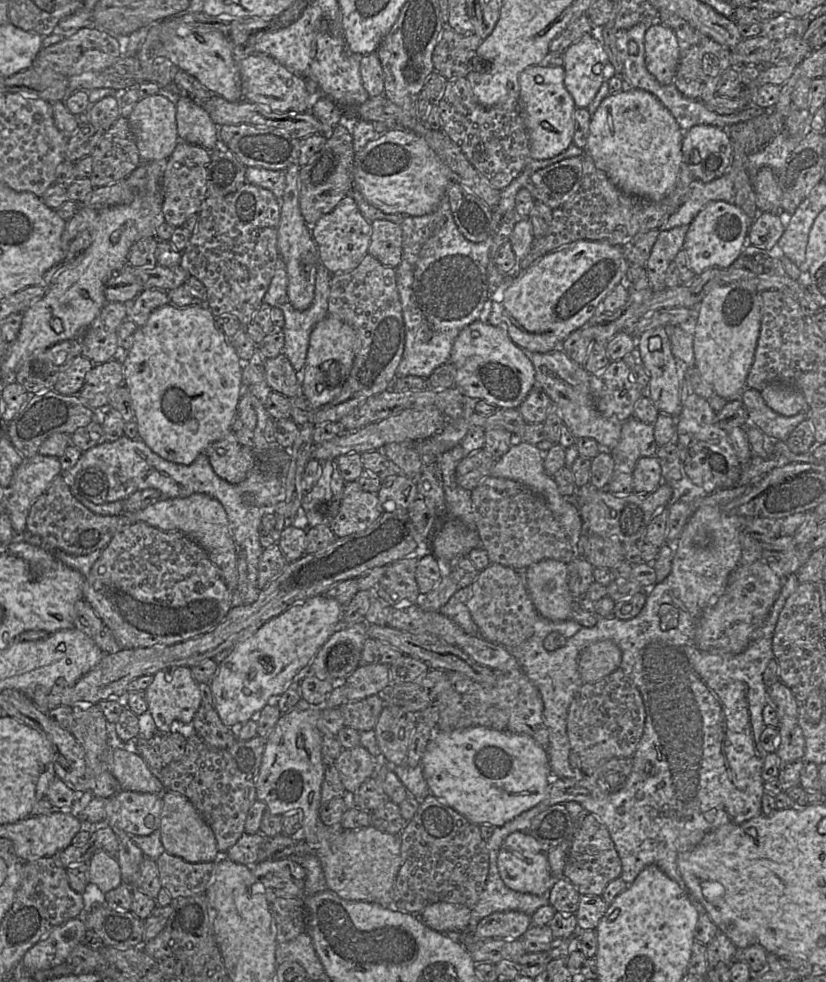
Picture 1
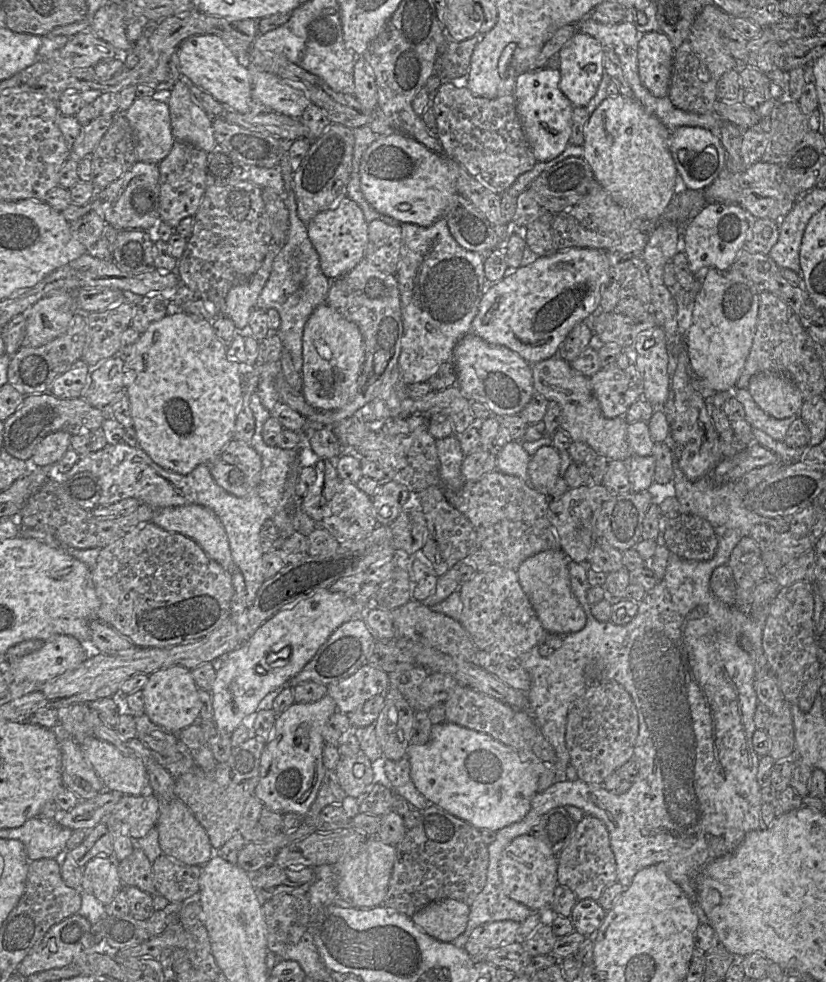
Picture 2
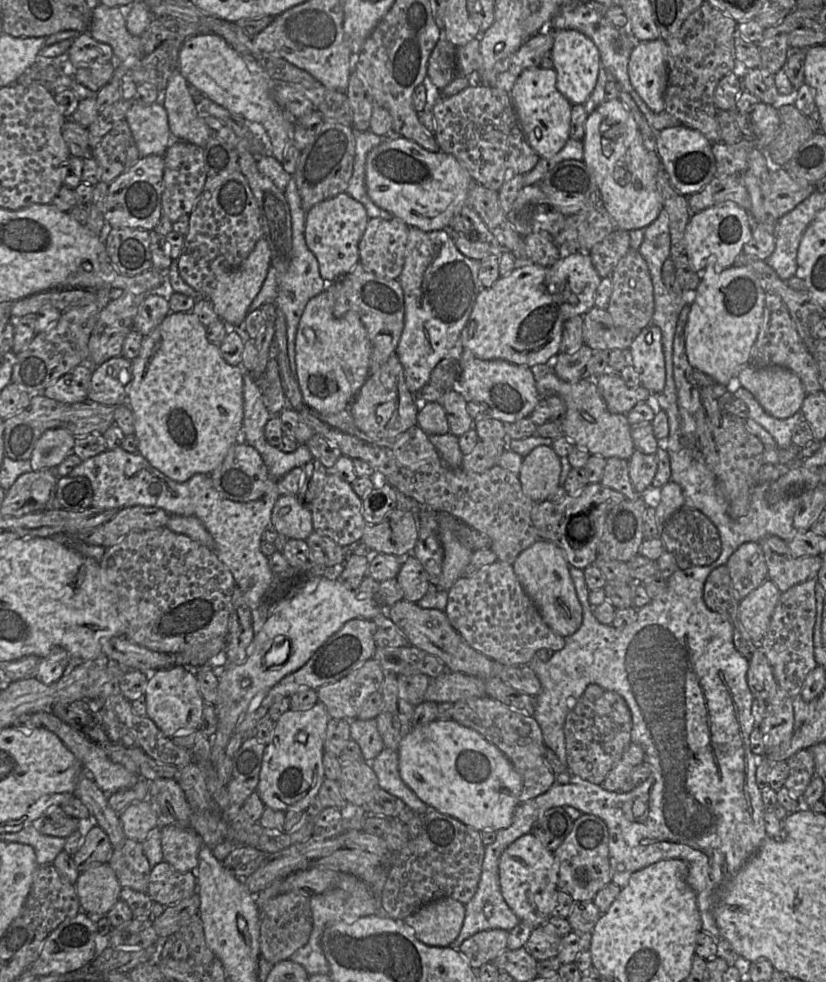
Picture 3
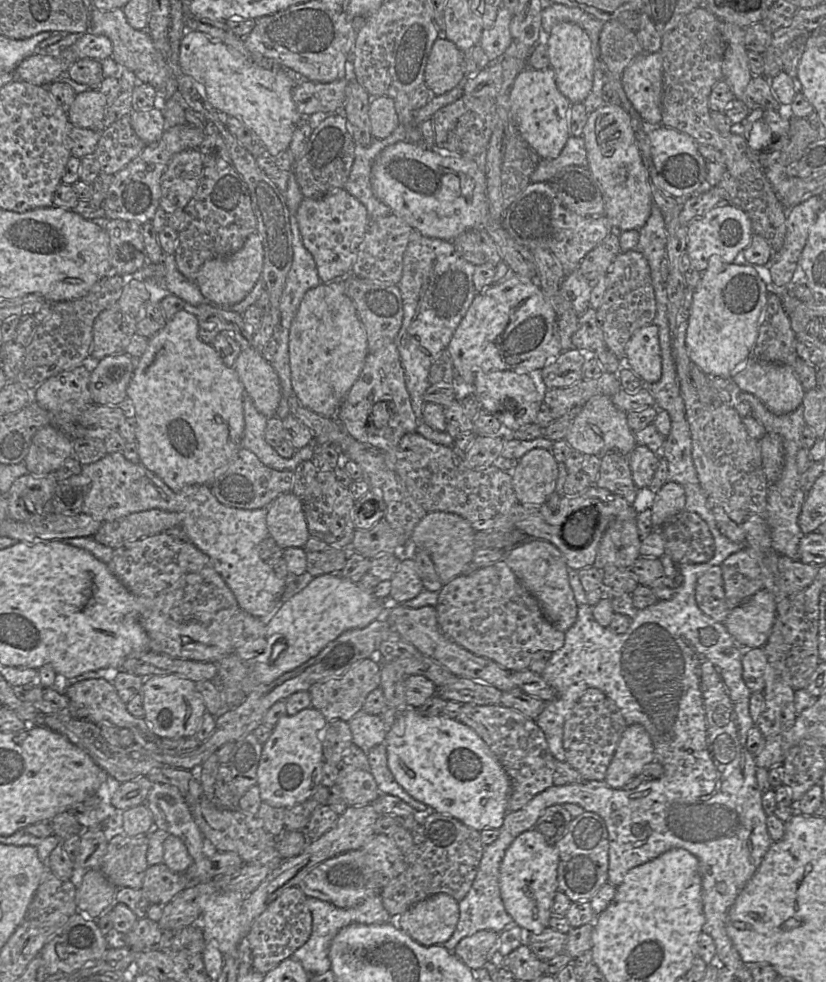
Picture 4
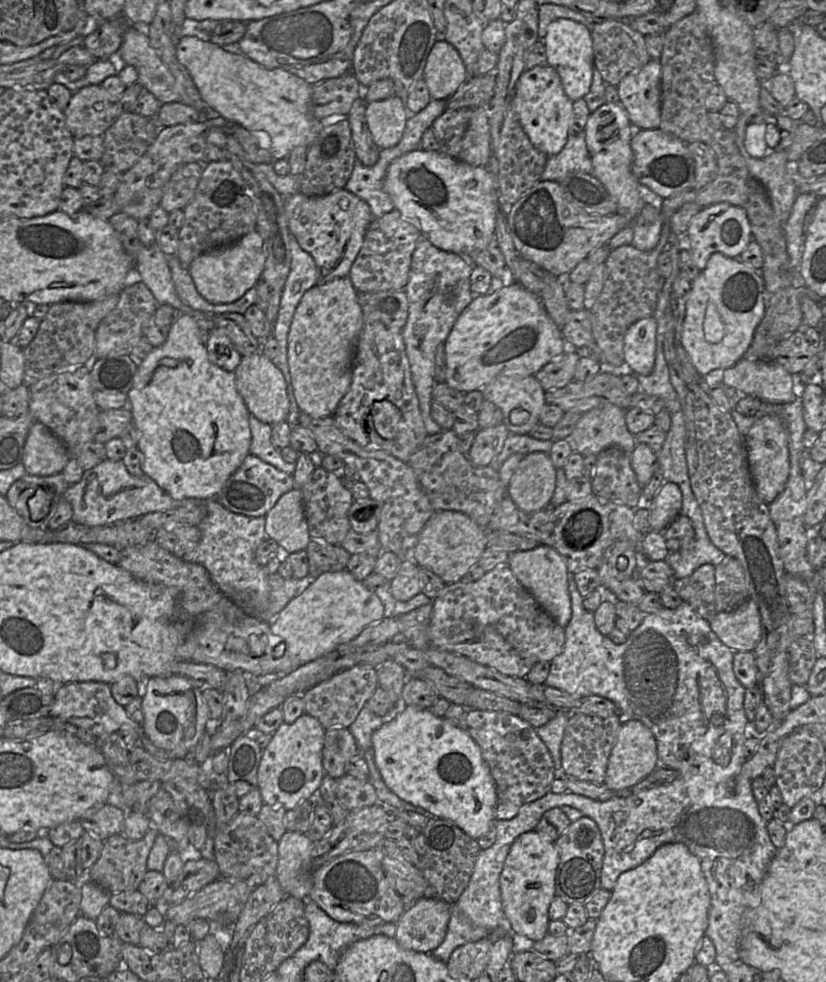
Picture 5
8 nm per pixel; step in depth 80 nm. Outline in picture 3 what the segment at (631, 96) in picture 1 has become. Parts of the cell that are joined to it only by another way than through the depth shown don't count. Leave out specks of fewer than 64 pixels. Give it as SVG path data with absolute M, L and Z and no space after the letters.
M618 98L604 100L588 114L582 142L583 162L597 184L603 206L616 229L631 231L650 225L664 209L656 183L661 162L657 152L645 148L632 114Z

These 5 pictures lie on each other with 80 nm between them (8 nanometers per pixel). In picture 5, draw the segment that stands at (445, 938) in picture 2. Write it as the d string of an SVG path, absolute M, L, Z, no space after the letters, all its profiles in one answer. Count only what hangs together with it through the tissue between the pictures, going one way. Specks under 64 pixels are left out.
M438 897L421 898L396 923L399 945L419 953L432 953L444 940L451 916L451 904Z

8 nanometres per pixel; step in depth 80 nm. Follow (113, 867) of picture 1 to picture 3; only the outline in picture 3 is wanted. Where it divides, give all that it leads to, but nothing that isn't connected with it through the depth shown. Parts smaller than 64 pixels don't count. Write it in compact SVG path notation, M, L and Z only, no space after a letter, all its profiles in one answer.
M93 862L88 869L79 873L75 883L76 892L79 898L81 911L88 914L106 915L106 913L118 901L120 886L114 870L107 863Z

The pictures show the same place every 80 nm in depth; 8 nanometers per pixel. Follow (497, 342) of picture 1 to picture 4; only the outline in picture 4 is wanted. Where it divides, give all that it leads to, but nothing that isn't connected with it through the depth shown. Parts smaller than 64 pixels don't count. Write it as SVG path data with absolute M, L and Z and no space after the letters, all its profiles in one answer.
M512 370L478 372L476 374L473 393L477 396L484 410L492 413L510 430L518 430L529 423L536 423L536 415L543 401L543 392L536 385L532 376Z

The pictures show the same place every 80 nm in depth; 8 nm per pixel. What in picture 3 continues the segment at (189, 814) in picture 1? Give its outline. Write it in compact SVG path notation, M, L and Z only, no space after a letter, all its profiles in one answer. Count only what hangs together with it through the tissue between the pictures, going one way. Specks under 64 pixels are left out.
M177 825L160 828L164 861L182 873L197 867L198 854L203 845L201 836L192 828Z

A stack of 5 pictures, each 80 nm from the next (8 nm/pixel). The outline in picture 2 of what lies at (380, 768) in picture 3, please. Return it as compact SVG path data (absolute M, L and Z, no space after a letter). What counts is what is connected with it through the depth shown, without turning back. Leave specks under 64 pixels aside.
M406 756L397 761L386 759L384 770L393 793L403 797L413 808L419 811L427 807L428 801L416 789L410 777L410 764Z

